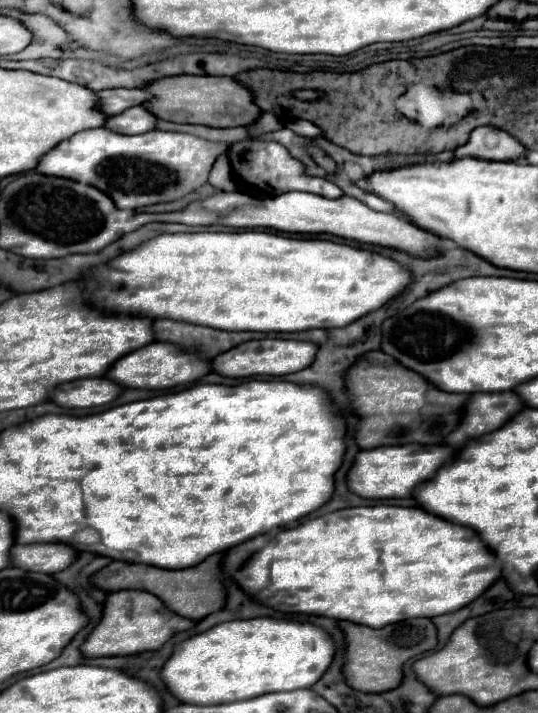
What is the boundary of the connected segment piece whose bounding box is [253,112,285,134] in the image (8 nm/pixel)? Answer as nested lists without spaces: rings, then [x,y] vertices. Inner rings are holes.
[[[263,112],[263,116],[253,124],[253,126],[257,126],[257,134],[261,134],[261,132],[271,132],[271,130],[279,130],[279,128],[283,128],[285,124],[283,124],[283,120],[279,120],[275,114],[269,114],[269,112]]]

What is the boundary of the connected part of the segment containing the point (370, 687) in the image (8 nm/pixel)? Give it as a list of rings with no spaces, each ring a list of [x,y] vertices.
[[[411,618],[405,622],[389,624],[385,628],[369,628],[353,622],[339,622],[339,628],[345,634],[345,662],[343,674],[345,682],[353,686],[353,690],[361,690],[367,694],[379,694],[385,690],[393,690],[401,684],[401,666],[423,652],[429,652],[437,646],[437,628],[429,618]]]

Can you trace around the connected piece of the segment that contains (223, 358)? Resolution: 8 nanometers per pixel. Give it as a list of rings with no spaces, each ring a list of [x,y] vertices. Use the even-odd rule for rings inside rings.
[[[249,340],[243,342],[211,360],[211,370],[227,376],[227,378],[247,378],[247,376],[285,376],[297,370],[307,368],[317,352],[317,344],[311,342],[297,342],[297,340]]]

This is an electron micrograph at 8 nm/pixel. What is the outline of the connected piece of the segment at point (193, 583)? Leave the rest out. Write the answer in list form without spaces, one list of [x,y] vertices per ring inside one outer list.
[[[221,554],[205,558],[203,564],[197,564],[189,570],[161,570],[141,564],[125,564],[125,562],[111,562],[99,572],[91,576],[91,582],[105,590],[105,592],[117,592],[117,590],[145,590],[149,594],[155,594],[161,598],[161,602],[173,610],[175,614],[189,618],[189,620],[201,620],[209,616],[211,612],[217,612],[225,604],[225,590],[219,580],[219,560]]]

